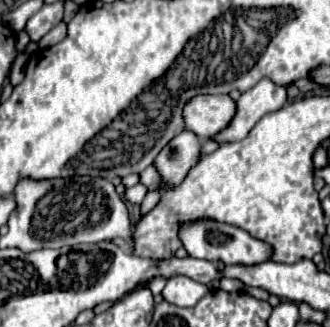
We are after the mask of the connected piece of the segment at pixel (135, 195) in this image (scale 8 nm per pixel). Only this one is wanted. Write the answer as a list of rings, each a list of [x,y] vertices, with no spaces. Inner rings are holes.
[[[138,183],[138,185],[134,185],[134,187],[128,187],[128,189],[126,189],[124,199],[126,199],[128,203],[136,203],[136,205],[140,205],[146,193],[148,193],[148,189],[146,189],[142,183]]]

